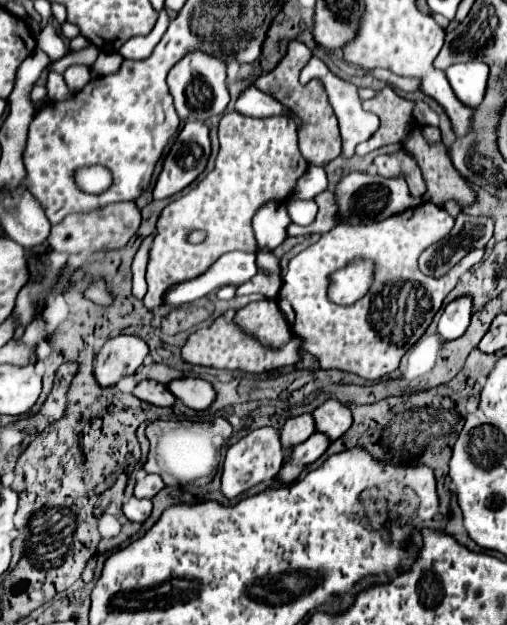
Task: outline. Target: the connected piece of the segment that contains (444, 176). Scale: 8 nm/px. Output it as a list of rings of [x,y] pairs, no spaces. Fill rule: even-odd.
[[[419,126],[413,128],[413,132],[405,138],[403,150],[409,152],[417,160],[417,164],[419,164],[419,168],[423,172],[423,178],[427,182],[427,192],[423,196],[425,200],[429,200],[429,202],[433,202],[437,206],[443,206],[443,202],[447,202],[447,200],[455,200],[461,206],[471,206],[475,202],[475,192],[467,186],[467,180],[451,164],[445,146],[443,144],[435,144],[435,146],[427,144],[427,140],[421,136],[421,128]],[[405,144],[407,144],[407,148],[405,148]]]

